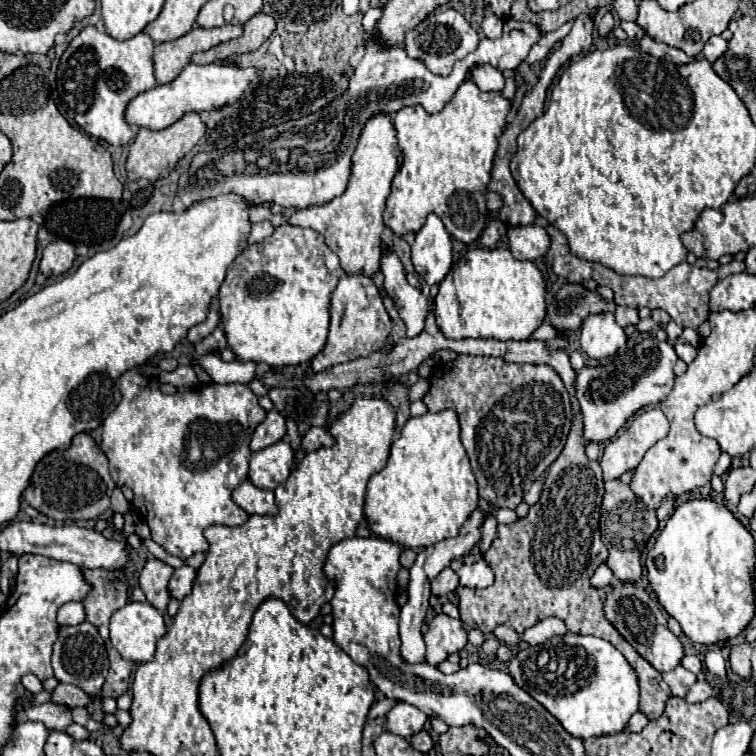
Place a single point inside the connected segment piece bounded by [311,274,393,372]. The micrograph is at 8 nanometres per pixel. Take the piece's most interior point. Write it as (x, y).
(360, 325)

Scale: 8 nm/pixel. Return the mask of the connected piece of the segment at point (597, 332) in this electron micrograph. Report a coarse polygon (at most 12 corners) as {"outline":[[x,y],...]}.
{"outline":[[615,312],[589,314],[581,348],[593,360],[627,342]]}

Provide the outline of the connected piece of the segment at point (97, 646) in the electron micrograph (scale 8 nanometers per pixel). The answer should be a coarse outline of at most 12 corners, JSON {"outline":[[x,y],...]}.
{"outline":[[89,622],[59,630],[53,672],[93,696],[87,710],[102,721],[109,660]]}

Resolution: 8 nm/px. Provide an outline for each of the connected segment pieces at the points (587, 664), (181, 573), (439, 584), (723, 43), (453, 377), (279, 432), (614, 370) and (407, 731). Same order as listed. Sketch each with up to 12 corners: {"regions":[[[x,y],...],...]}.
{"regions":[[[607,640],[521,644],[519,688],[577,738],[637,712],[633,668]],[[177,568],[169,580],[169,594],[183,600],[191,592],[195,568]],[[445,568],[433,582],[433,596],[447,596],[459,586],[459,576]],[[721,36],[709,38],[703,56],[713,64],[727,50]],[[439,364],[423,402],[453,408],[479,496],[523,500],[571,430],[549,364]],[[271,410],[257,426],[251,450],[263,450],[285,436],[285,418]],[[645,336],[627,356],[583,366],[583,442],[611,440],[673,386],[677,354]],[[397,702],[385,728],[403,738],[423,730],[427,716]]]}

